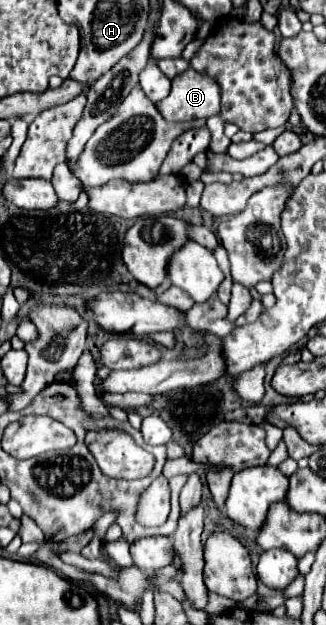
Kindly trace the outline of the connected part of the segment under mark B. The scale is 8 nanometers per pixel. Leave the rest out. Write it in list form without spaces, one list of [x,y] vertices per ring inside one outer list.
[[[187,68],[173,86],[167,98],[159,104],[159,112],[169,122],[185,122],[189,118],[209,118],[219,114],[219,84],[209,74],[199,74]]]

